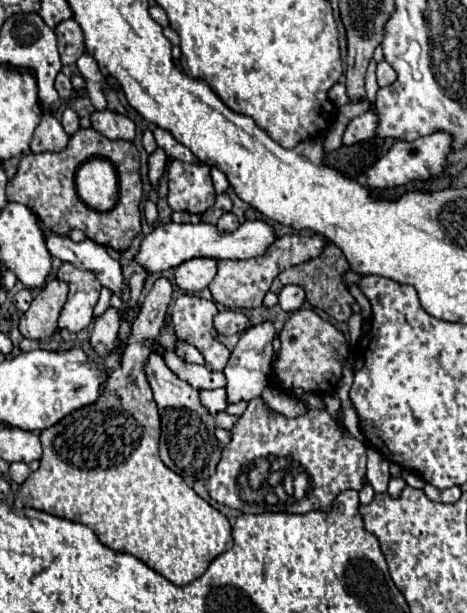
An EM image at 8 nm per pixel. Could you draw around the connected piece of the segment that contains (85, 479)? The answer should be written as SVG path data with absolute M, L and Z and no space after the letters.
M160 276L152 290L146 294L142 308L132 324L132 334L128 338L126 352L122 356L120 368L114 370L102 384L100 400L70 412L54 424L40 432L42 458L40 468L28 476L16 494L16 508L36 508L72 522L90 526L98 540L116 550L126 552L148 564L152 570L168 578L170 582L184 586L200 578L210 562L222 552L234 546L232 526L224 514L202 500L178 474L174 474L158 456L160 440L160 414L152 398L152 390L144 378L146 358L152 354L152 344L164 324L164 314L172 296L170 280Z

